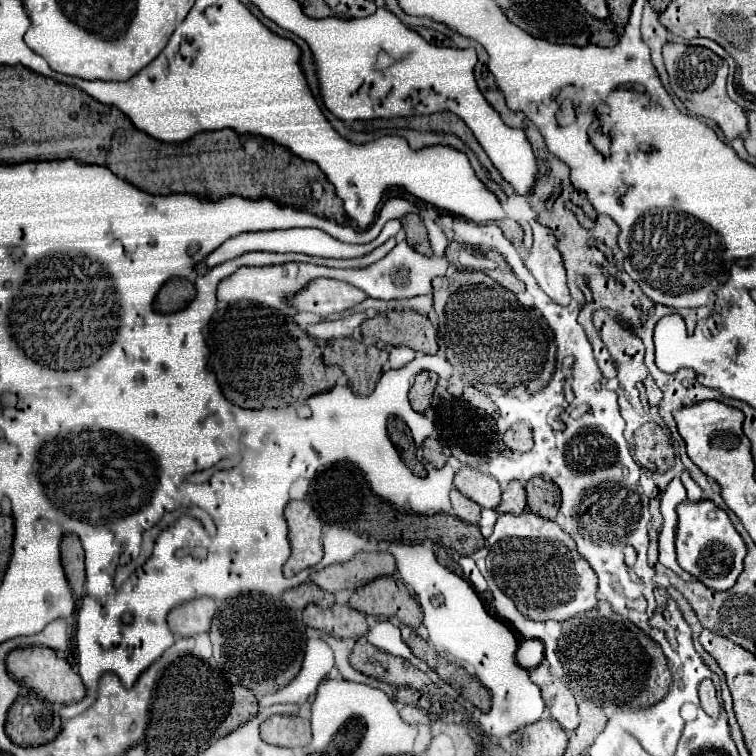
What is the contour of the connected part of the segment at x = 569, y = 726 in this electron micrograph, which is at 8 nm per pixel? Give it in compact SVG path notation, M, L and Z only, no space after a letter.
M541 663L533 669L529 669L529 673L531 673L531 681L535 685L539 685L543 701L551 711L551 717L557 719L561 723L561 727L565 727L565 731L577 729L579 711L577 711L575 695L571 693L569 685L563 679L555 677L549 671L547 663Z

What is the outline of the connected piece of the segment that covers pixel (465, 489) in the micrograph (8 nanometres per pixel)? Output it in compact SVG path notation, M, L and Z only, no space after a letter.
M463 467L461 471L457 471L453 485L467 495L469 499L473 499L475 503L479 503L481 507L487 509L495 509L501 501L501 487L499 481L493 479L487 473L481 473L473 467Z

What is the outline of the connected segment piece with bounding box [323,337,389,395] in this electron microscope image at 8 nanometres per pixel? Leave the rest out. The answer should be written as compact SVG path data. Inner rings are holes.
M351 337L335 339L331 341L331 347L333 349L323 351L323 361L327 365L339 365L349 377L349 383L355 393L359 395L371 393L383 373L383 365L389 353L385 349L379 349L377 345L365 345Z

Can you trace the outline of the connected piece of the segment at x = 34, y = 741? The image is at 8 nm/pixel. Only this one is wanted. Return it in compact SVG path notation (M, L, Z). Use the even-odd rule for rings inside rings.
M19 697L7 713L5 731L9 739L17 745L43 745L53 741L61 731L61 719L55 705L49 703L49 707L47 705L43 707L41 715L27 715L27 717L23 715L23 707L25 697Z

